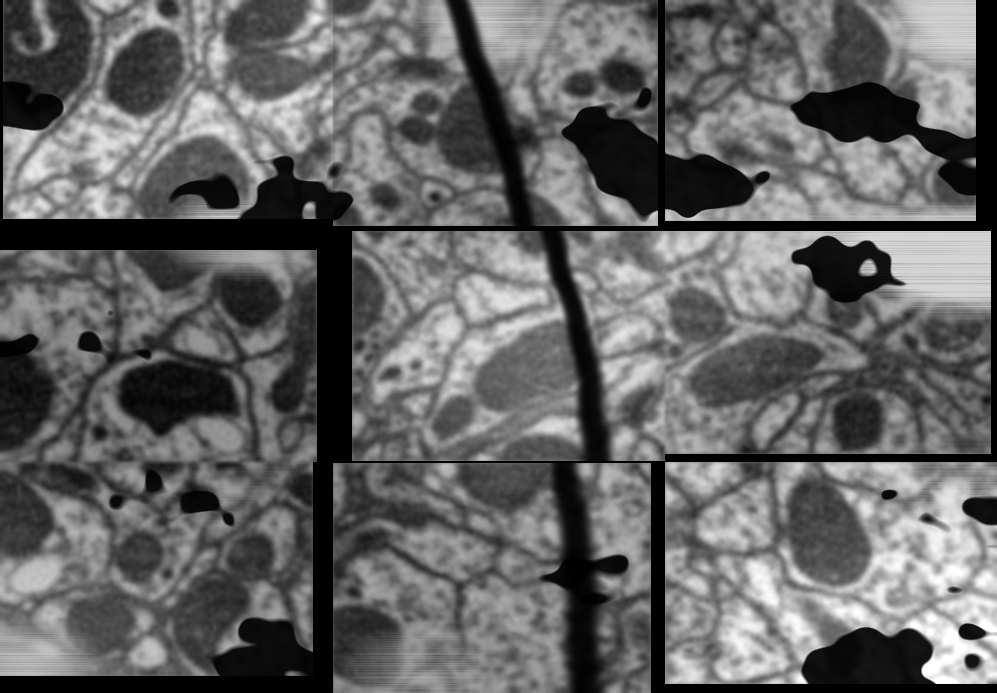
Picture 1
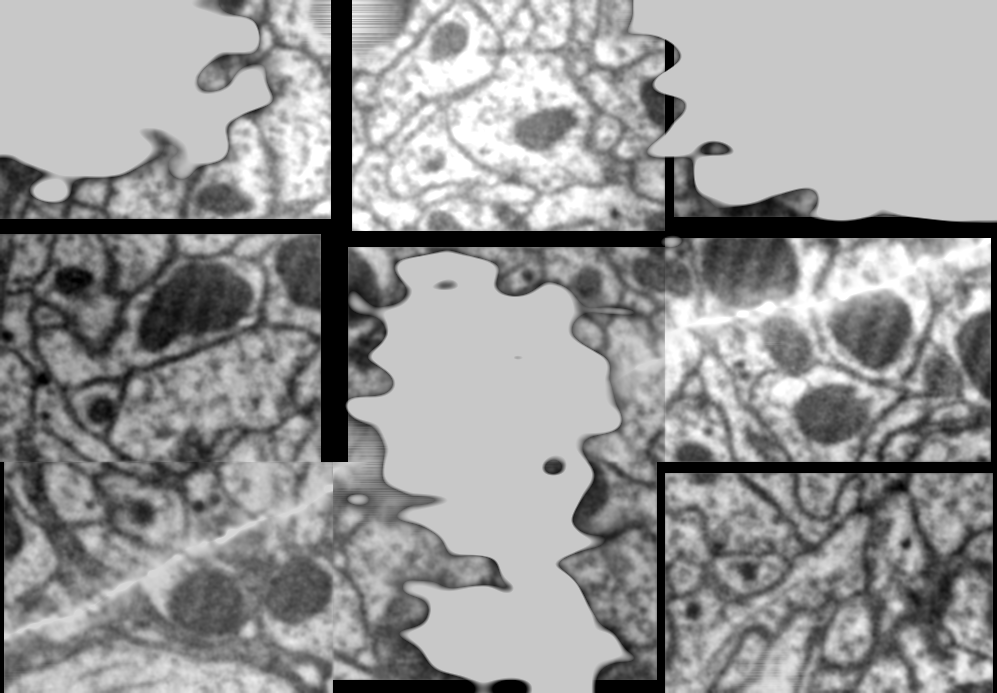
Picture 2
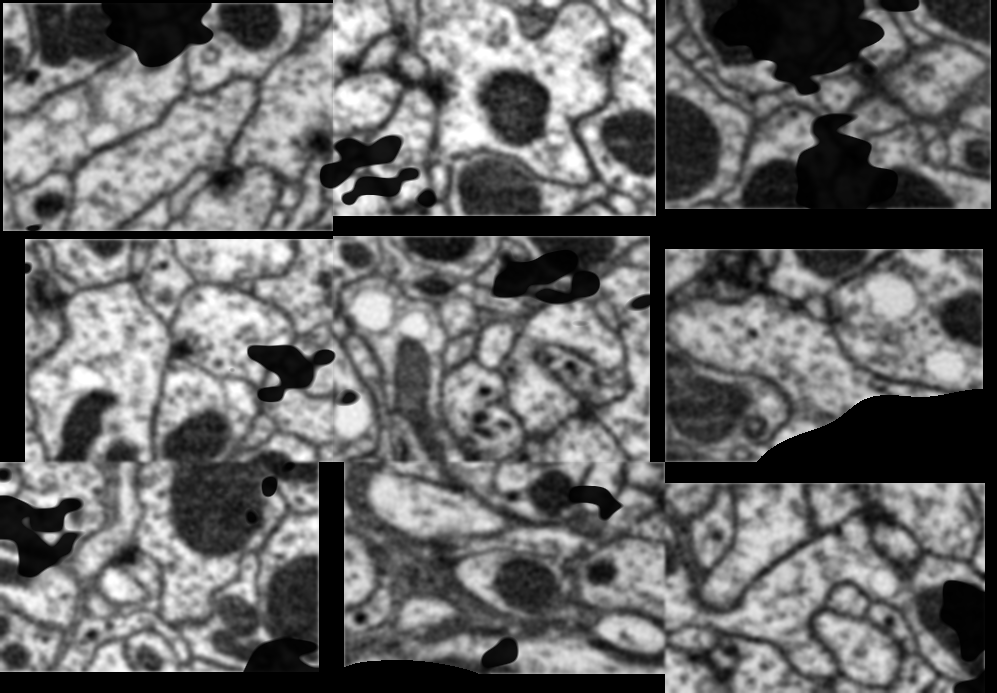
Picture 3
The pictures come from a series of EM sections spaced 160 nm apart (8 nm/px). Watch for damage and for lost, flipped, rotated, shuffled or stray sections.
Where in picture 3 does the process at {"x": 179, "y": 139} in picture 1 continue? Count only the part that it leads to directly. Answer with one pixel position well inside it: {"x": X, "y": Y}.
{"x": 233, "y": 335}

